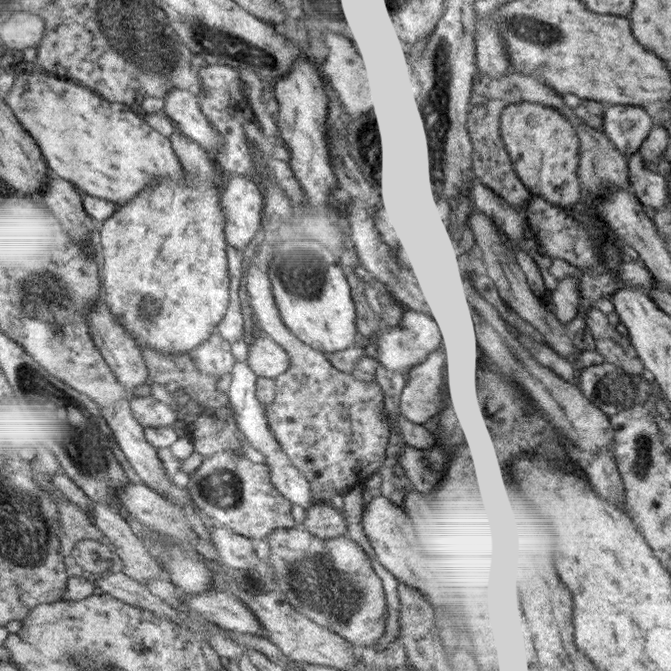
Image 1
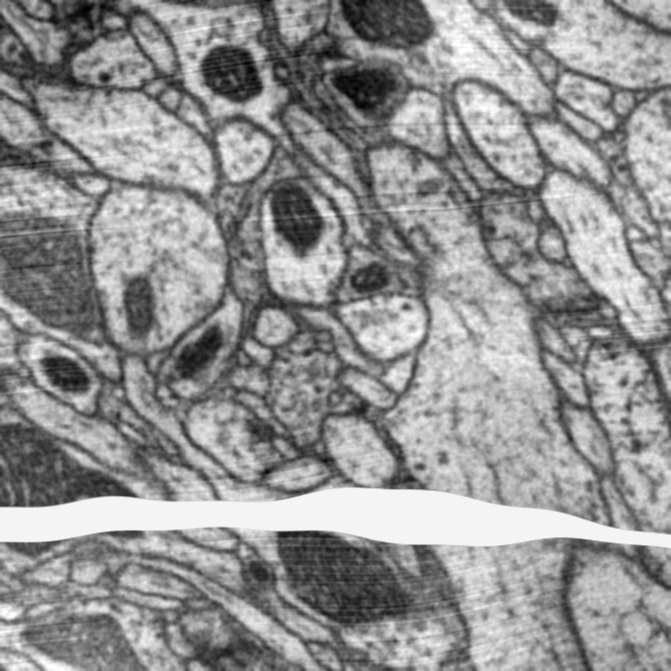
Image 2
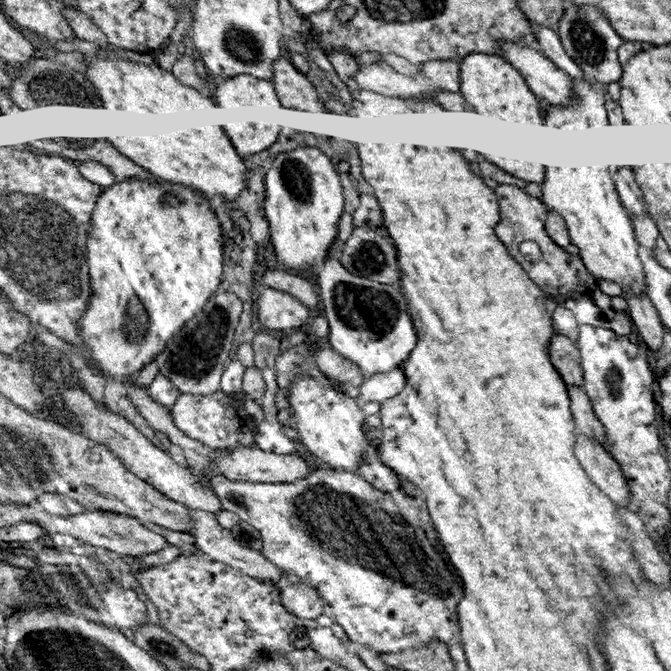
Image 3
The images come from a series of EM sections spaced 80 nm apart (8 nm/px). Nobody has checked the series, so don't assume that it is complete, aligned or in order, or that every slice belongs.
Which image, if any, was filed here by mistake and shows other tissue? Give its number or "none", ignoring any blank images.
none

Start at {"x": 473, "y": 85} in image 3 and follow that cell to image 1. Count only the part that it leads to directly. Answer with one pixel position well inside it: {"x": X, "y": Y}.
{"x": 545, "y": 152}

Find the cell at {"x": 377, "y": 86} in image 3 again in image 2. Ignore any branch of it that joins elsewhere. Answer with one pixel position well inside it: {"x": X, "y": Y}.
{"x": 419, "y": 121}

